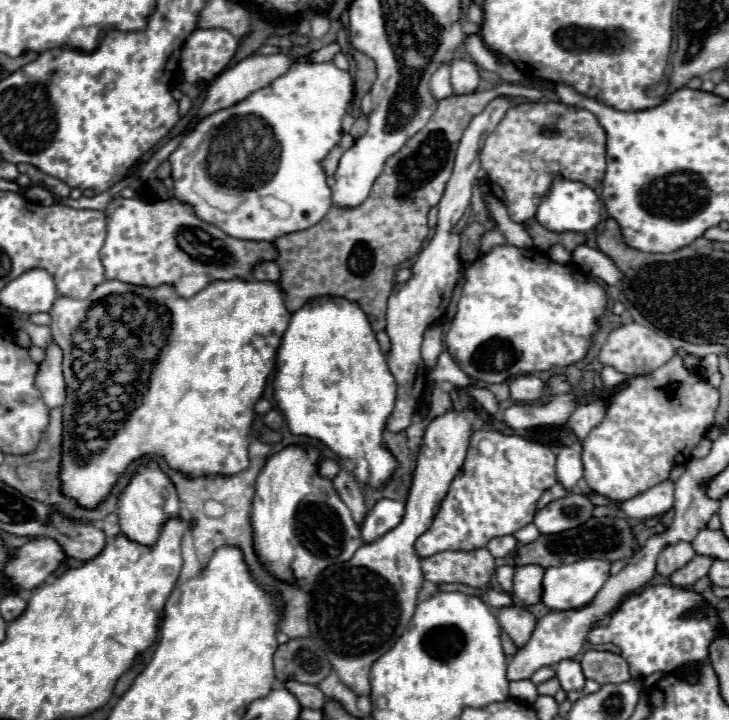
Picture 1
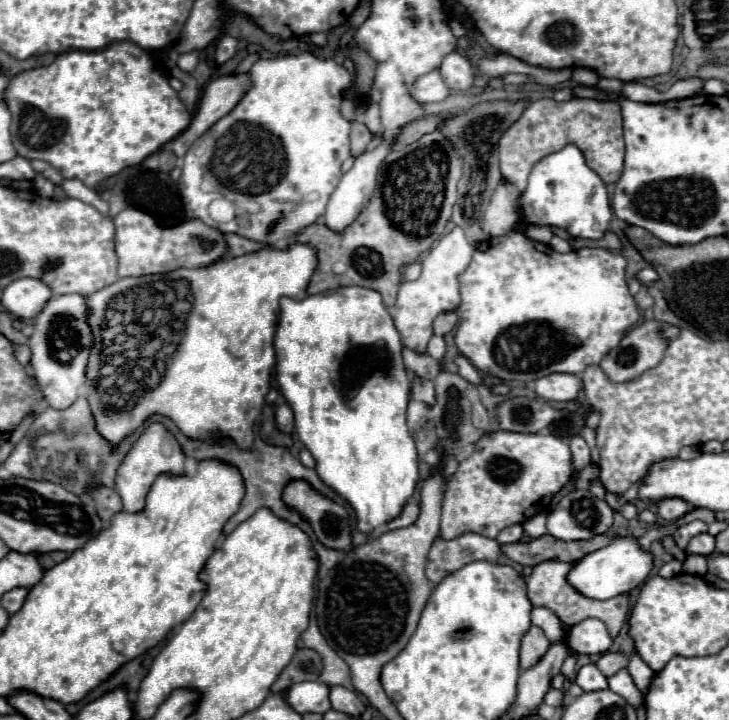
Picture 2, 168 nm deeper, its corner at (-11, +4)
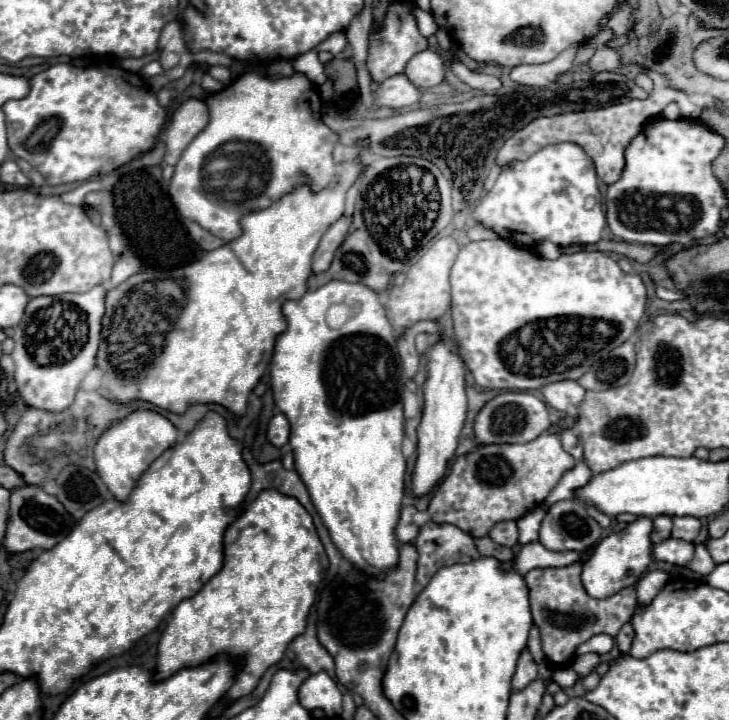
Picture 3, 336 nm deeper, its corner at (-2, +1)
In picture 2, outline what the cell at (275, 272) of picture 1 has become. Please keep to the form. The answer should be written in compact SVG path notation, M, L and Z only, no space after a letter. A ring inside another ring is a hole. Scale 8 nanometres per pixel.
M227 234L227 244L229 244L229 254L231 256L243 256L243 254L251 254L257 252L261 248L265 248L261 242L253 242L249 238L237 236L237 234Z

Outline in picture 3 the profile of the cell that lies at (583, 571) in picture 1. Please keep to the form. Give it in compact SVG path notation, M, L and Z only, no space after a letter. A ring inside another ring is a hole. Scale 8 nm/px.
M638 517L636 521L628 523L626 529L608 535L606 539L602 539L596 545L596 551L584 563L584 571L582 571L582 583L590 597L604 599L604 597L618 593L624 587L638 583L638 579L644 575L644 571L648 569L650 559L652 559L650 533L652 533L652 519Z

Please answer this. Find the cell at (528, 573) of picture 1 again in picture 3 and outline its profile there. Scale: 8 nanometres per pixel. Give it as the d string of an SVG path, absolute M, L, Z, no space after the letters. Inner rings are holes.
M578 561L568 567L532 569L524 577L530 589L530 607L534 625L540 631L542 651L546 653L546 659L552 663L552 667L570 667L570 663L576 659L576 647L588 641L592 635L616 635L620 627L632 617L636 607L634 587L626 587L606 599L594 599L586 593L580 575L582 563Z

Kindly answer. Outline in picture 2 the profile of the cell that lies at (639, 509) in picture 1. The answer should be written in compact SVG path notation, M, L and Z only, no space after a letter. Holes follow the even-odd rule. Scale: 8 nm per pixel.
M663 498L657 502L657 514L665 520L675 520L681 518L687 512L687 502L679 498Z

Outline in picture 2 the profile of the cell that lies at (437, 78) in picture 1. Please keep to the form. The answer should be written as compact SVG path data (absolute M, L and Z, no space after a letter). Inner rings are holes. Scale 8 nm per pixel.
M439 70L429 72L421 78L417 78L417 82L413 84L413 98L417 102L441 102L449 96L449 88L447 84L443 84L443 78L439 76Z

